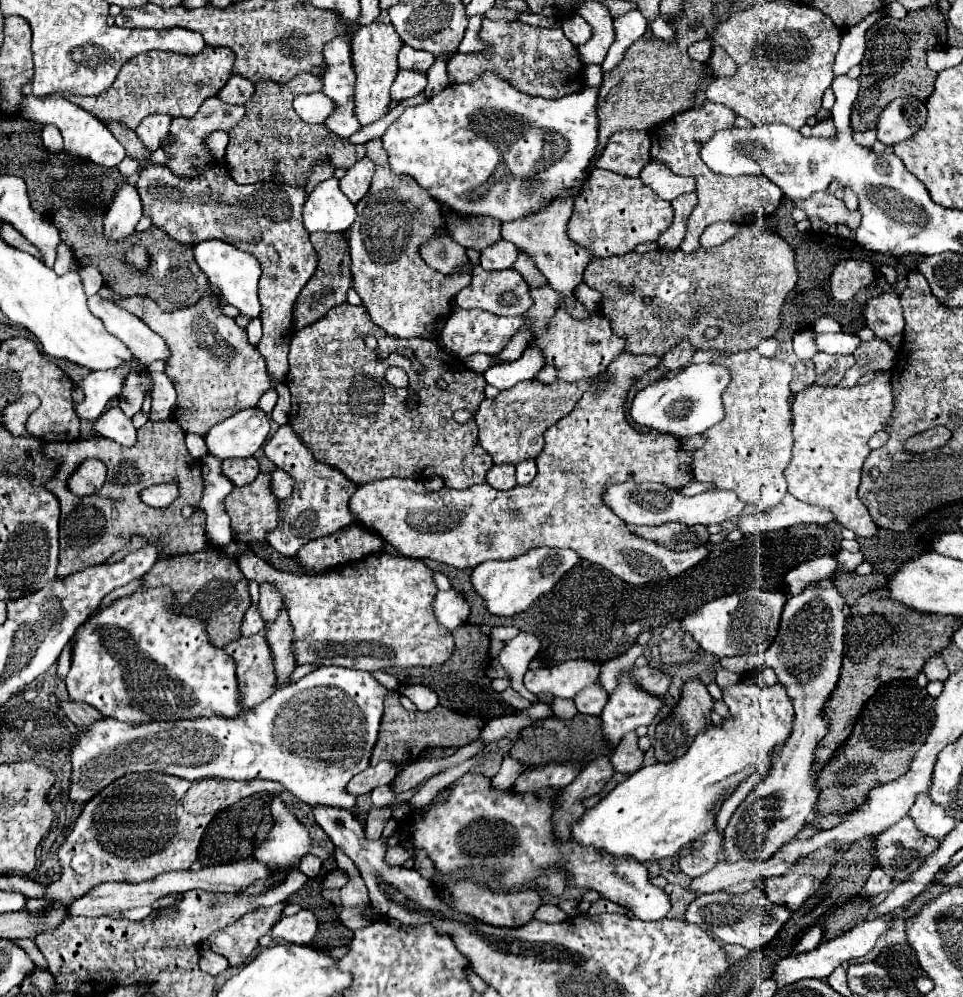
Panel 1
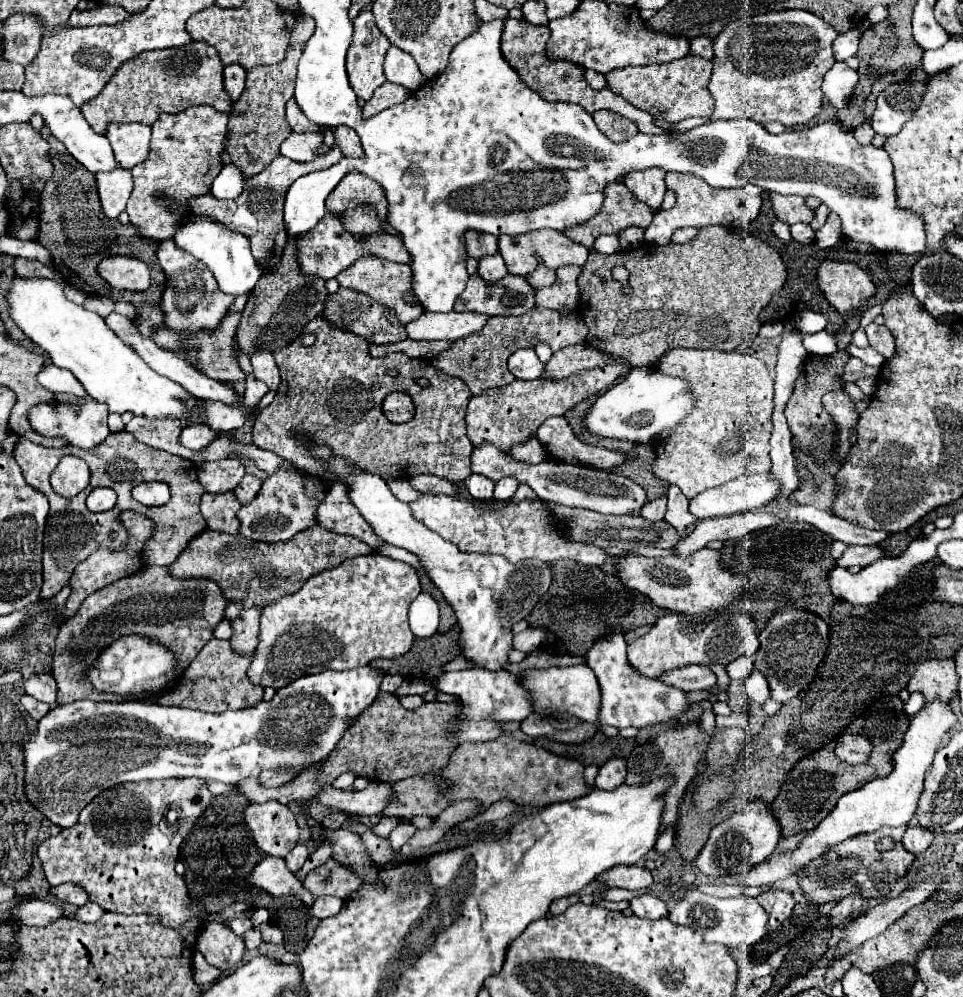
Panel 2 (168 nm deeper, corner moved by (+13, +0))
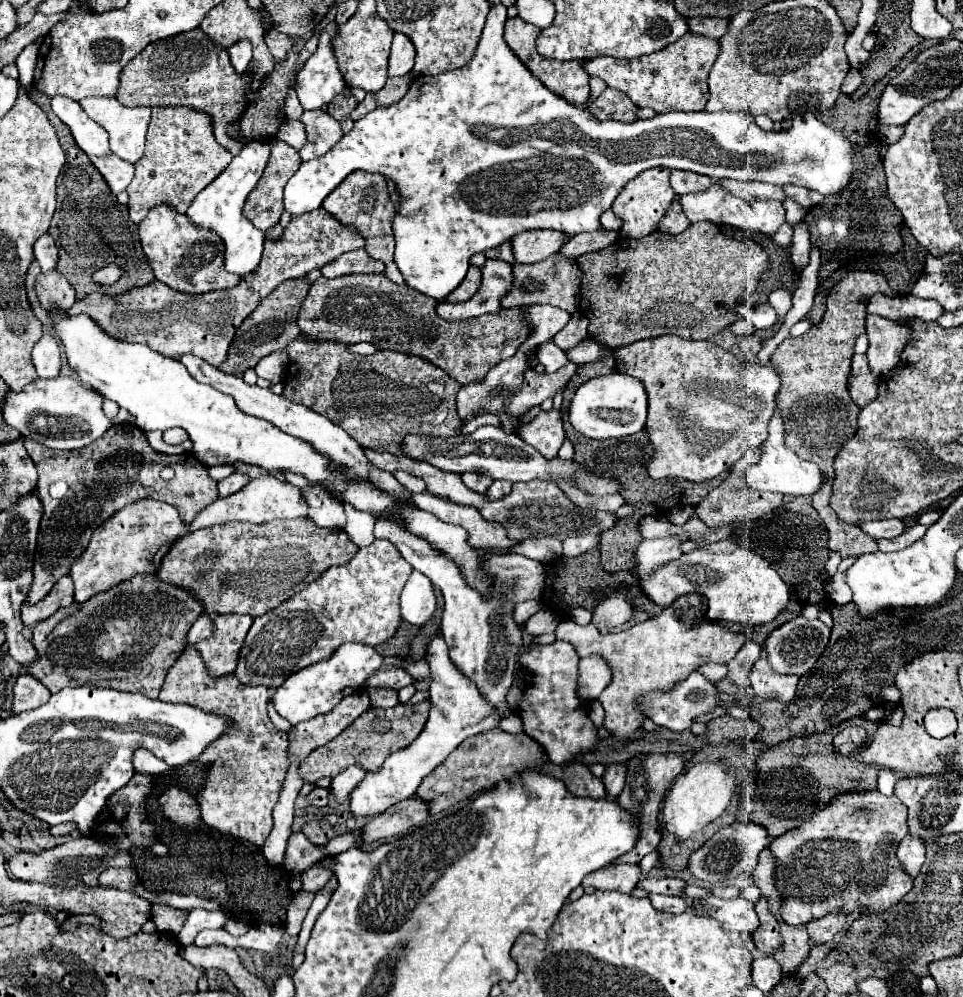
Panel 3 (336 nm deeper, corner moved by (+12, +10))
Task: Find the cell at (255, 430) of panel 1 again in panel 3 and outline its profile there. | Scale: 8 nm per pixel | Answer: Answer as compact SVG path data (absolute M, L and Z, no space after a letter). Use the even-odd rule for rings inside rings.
M180 427L164 431L164 441L170 443L170 445L180 445L180 443L184 443L186 439L188 439L188 435L186 435L186 431L180 429Z

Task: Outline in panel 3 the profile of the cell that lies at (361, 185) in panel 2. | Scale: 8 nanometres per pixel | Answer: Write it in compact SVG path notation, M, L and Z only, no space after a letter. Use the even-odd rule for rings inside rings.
M354 171L342 181L342 185L338 185L338 189L334 189L326 197L322 207L328 213L332 213L334 217L338 217L342 223L356 225L356 229L366 239L366 251L370 253L370 257L384 261L386 265L385 275L394 283L406 286L401 272L393 261L394 235L392 235L392 219L396 215L396 209L394 209L394 205L390 201L386 177L382 177L378 173L372 175L372 173Z

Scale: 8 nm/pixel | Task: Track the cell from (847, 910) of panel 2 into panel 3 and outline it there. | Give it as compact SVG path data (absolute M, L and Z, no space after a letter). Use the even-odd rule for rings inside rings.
M838 911L838 913L830 913L824 915L820 919L814 919L808 923L808 935L816 941L816 943L826 943L830 941L846 923L846 913Z

